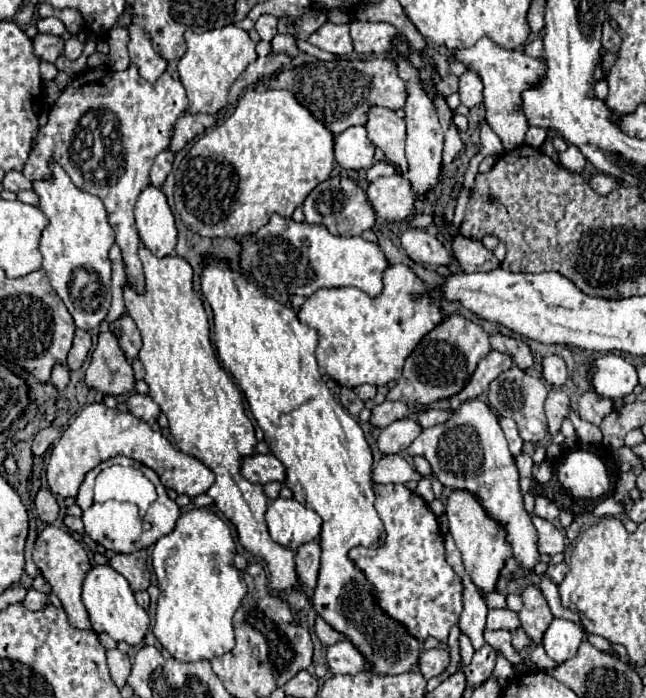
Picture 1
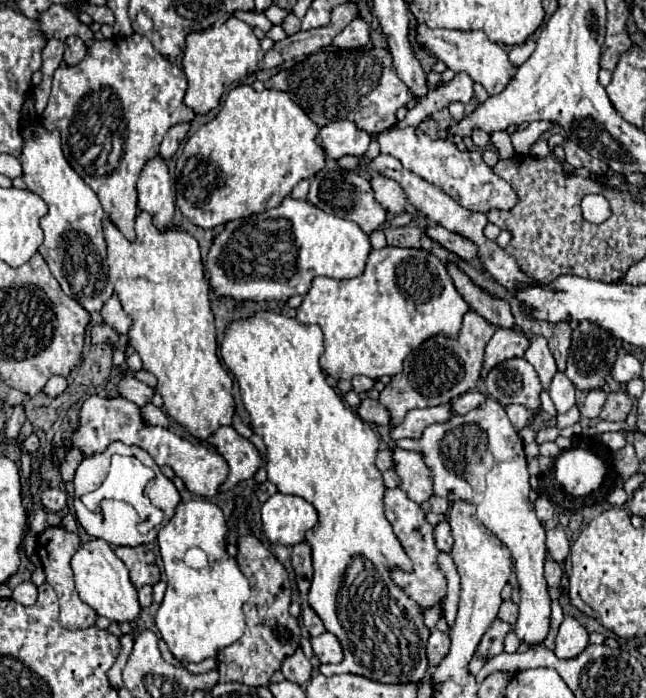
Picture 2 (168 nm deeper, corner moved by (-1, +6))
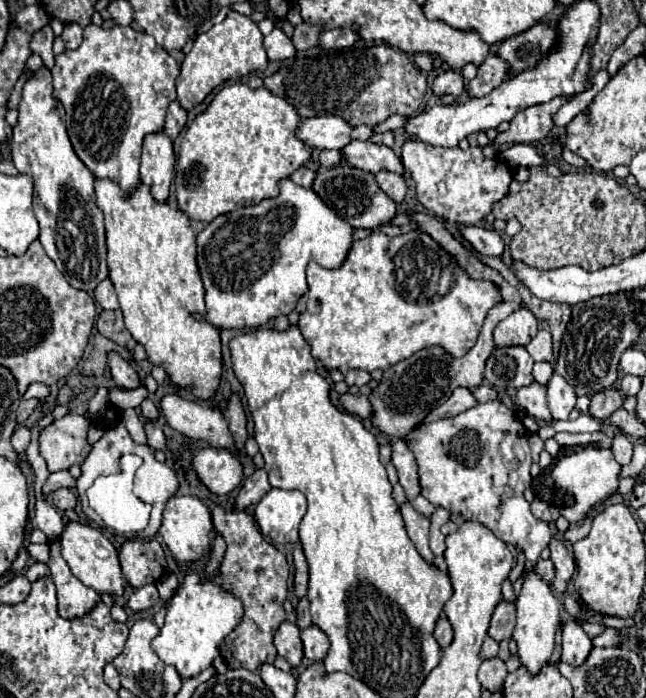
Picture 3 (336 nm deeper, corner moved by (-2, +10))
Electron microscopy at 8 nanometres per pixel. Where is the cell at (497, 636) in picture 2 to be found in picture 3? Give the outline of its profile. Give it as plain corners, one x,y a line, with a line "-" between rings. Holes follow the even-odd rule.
502,599
494,609
488,635
496,641
510,639
512,631
514,631
514,625
516,625
516,605

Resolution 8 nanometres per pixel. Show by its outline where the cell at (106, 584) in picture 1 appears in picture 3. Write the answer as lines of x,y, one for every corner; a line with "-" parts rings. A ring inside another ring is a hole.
68,521
64,525
64,531
60,535
60,547
62,547
62,557
66,559
66,563
70,565
72,573
88,587
92,587
98,593
108,593
108,595
122,595
124,593
124,577
120,571
120,563
118,563
118,551
116,547
104,537
102,531
86,525
86,523
78,523
78,521

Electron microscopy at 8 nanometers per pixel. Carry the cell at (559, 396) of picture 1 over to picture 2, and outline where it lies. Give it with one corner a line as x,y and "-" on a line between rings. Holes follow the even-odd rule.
537,337
531,341
529,349
525,351
525,359
535,367
539,379
541,379
541,385
545,391
549,391
549,385
551,385
551,379
553,375
557,373
557,365
555,365
555,359
547,347
547,341
543,337

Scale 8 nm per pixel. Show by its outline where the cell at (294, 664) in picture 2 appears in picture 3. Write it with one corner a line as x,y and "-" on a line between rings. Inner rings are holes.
282,621
282,625
274,635
274,645
278,649
278,655
282,655
292,667
298,667
302,663
304,649
300,639
300,629
294,623

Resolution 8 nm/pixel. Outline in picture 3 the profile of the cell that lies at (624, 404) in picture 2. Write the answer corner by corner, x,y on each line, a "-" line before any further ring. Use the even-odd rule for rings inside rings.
604,389
600,393
596,393
590,401
590,415
596,419
606,419
610,417
616,409
620,409
624,403
624,397
620,391
616,389

